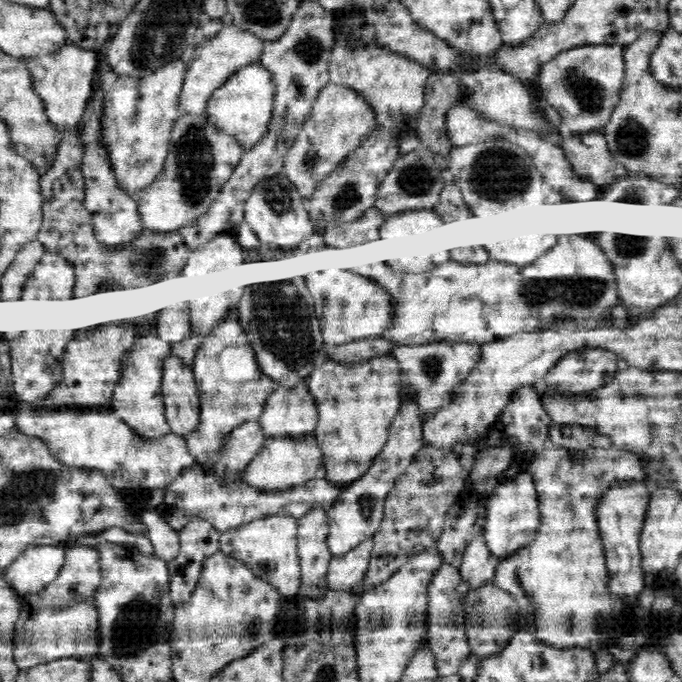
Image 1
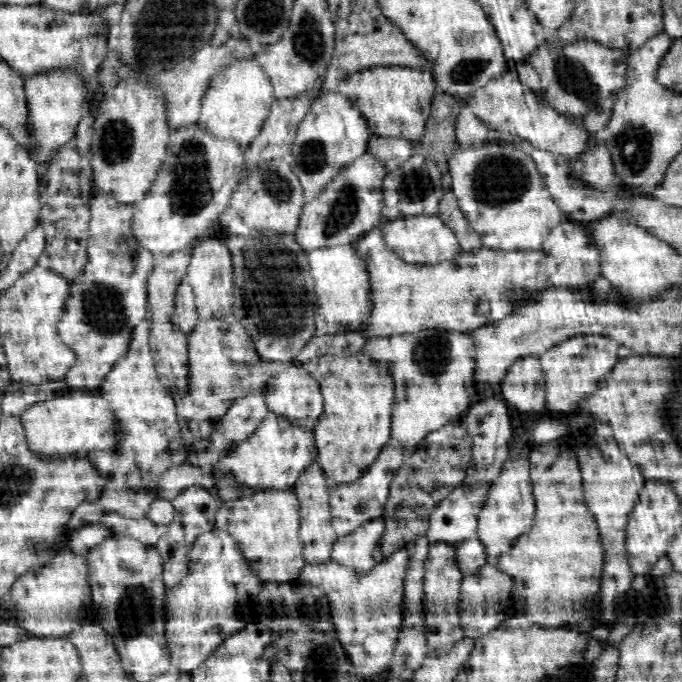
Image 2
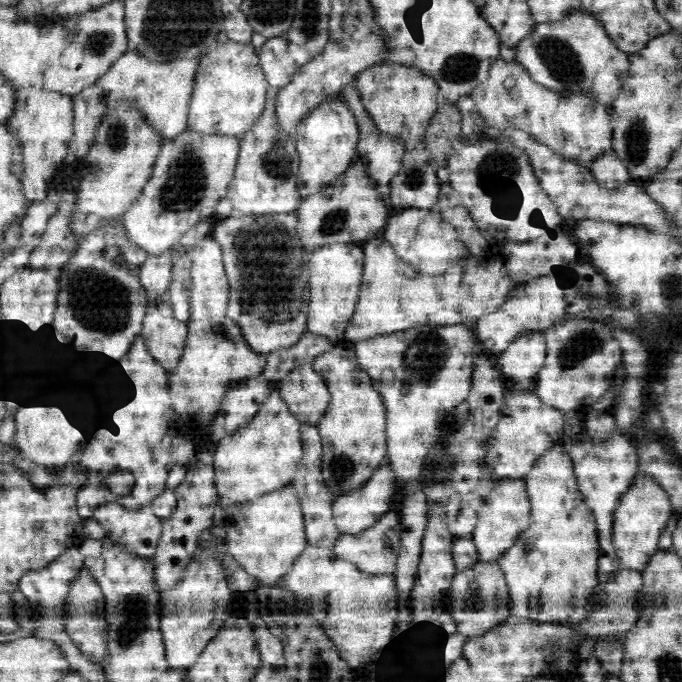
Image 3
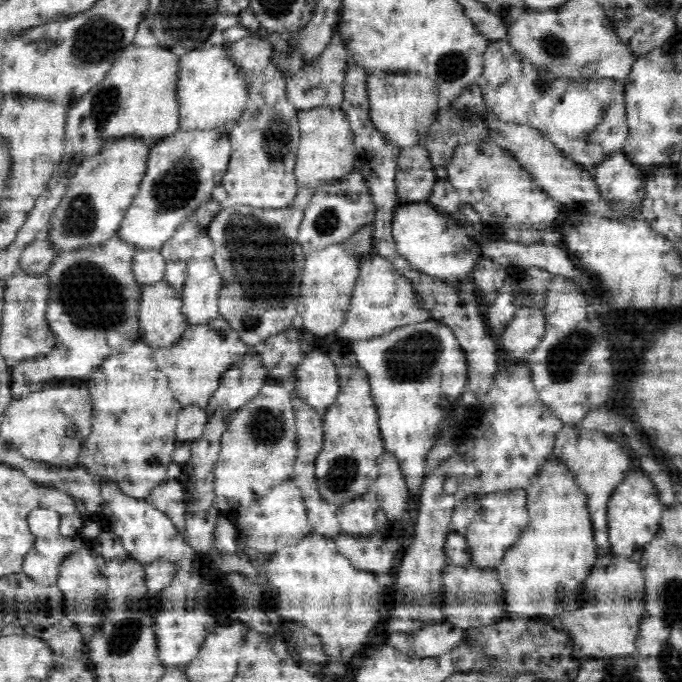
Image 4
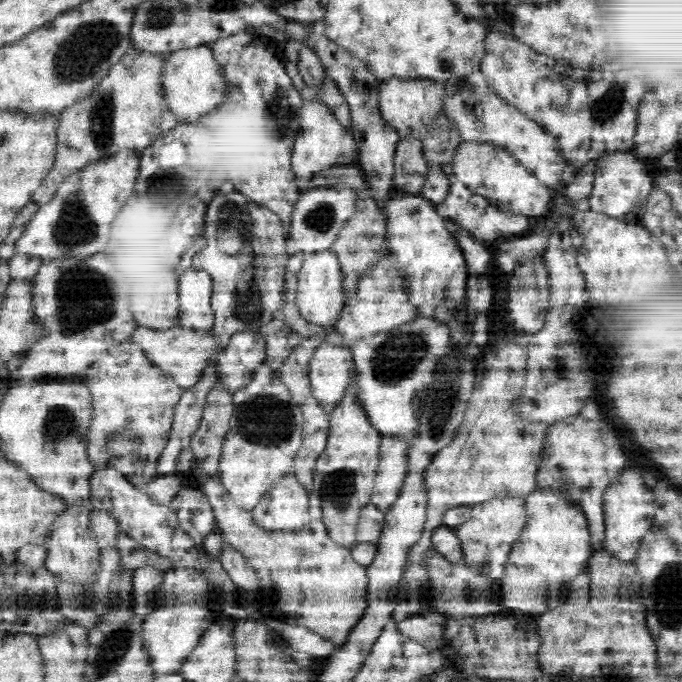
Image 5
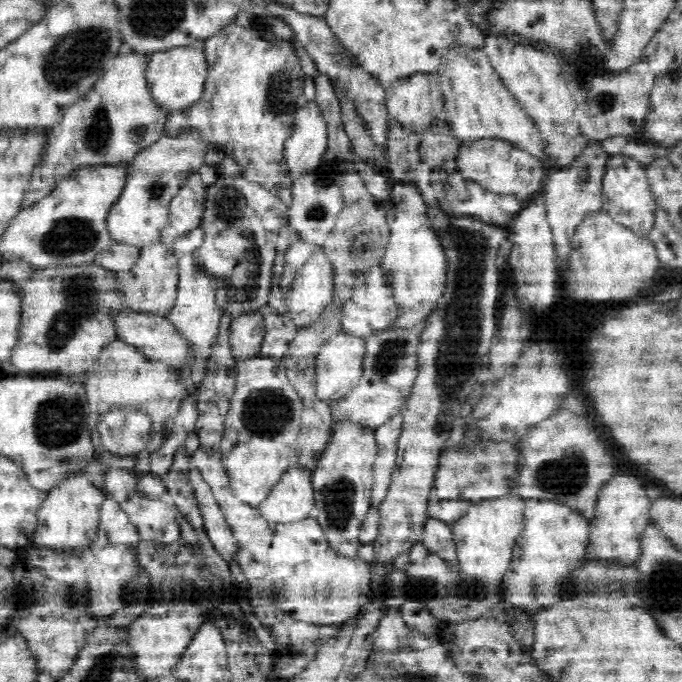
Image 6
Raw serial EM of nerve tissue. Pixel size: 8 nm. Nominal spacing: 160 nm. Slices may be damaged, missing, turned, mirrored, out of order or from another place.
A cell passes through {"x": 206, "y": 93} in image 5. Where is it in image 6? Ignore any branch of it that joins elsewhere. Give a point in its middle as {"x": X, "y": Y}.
{"x": 177, "y": 76}

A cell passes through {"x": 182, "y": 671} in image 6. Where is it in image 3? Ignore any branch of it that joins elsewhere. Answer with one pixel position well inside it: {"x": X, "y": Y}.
{"x": 230, "y": 660}

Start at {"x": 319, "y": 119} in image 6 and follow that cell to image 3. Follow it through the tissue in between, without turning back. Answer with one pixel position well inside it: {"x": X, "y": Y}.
{"x": 327, "y": 139}

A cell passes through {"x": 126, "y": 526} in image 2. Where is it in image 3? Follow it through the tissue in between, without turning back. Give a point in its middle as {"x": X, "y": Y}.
{"x": 138, "y": 532}

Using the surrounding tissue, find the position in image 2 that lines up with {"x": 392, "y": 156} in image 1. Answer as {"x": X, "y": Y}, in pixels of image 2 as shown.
{"x": 393, "y": 168}

